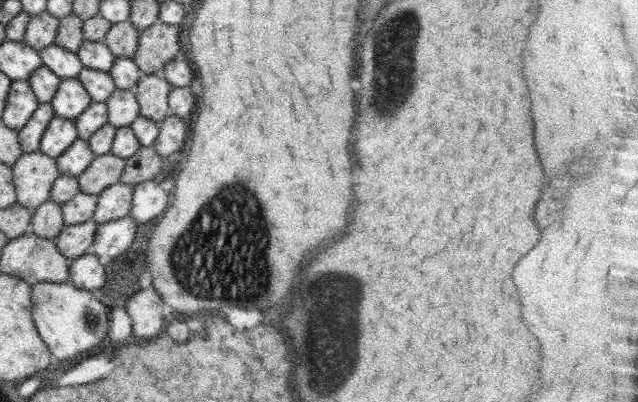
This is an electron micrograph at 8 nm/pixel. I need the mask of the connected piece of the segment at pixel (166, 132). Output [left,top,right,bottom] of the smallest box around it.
[153,115,188,162]

